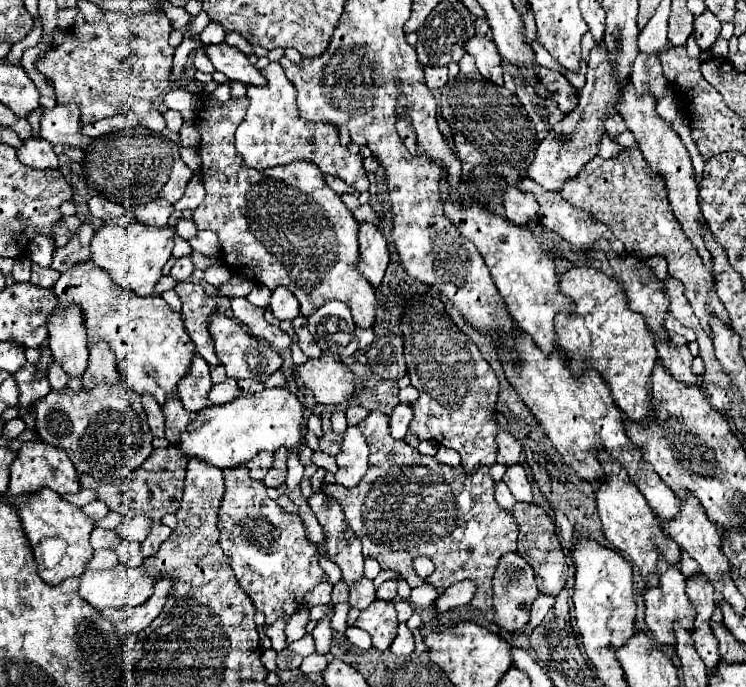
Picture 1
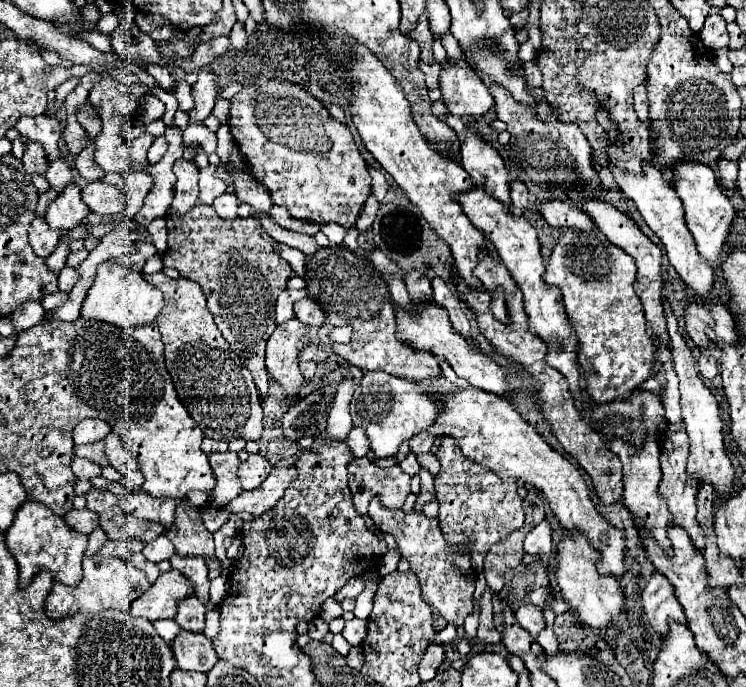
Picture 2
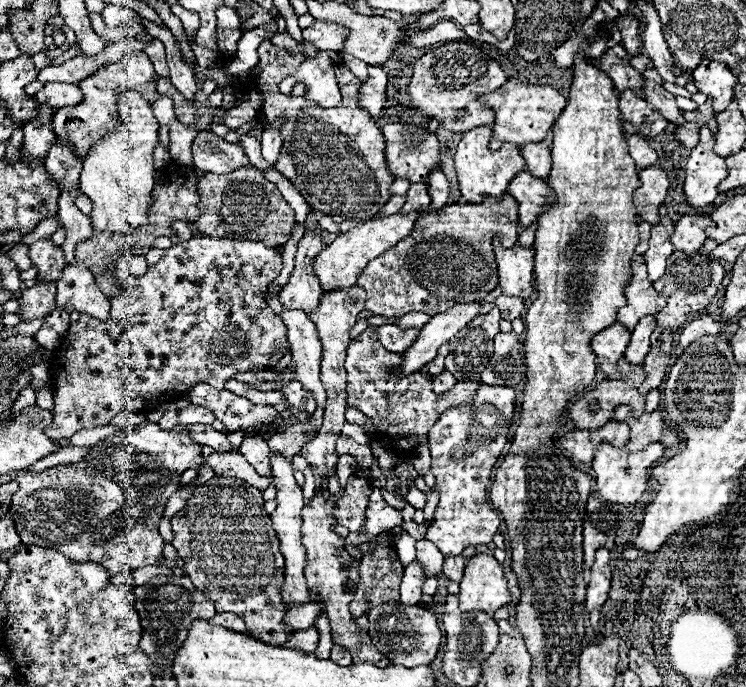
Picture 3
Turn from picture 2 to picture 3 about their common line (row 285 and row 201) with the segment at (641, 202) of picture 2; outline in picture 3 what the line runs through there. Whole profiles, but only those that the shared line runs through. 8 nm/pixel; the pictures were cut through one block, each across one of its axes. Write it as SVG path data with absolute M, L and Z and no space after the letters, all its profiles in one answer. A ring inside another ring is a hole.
M702 126L700 142L692 148L684 178L684 196L692 208L704 208L718 196L716 188L728 174L724 158L714 154L714 134Z

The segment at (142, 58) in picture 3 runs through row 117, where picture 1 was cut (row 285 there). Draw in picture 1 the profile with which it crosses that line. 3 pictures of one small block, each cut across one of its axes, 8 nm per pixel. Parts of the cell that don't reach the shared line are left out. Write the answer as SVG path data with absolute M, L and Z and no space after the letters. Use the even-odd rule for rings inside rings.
M92 260L66 270L52 290L58 302L78 302L84 308L88 342L106 340L110 344L118 370L134 392L148 392L158 404L164 404L168 394L176 392L178 380L188 372L194 342L186 334L180 316L172 312L160 296L138 296L116 286L112 278L108 278L108 272L96 268Z

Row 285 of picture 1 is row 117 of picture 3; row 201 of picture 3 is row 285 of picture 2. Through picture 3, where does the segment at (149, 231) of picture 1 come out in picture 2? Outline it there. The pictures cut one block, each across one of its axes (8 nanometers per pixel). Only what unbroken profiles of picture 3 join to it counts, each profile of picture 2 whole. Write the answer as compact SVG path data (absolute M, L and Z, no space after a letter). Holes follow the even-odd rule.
M108 260L98 266L96 278L82 302L80 316L86 320L102 320L122 328L136 328L136 326L152 322L162 308L164 308L164 298L160 290L148 284L140 272L128 270L126 266Z

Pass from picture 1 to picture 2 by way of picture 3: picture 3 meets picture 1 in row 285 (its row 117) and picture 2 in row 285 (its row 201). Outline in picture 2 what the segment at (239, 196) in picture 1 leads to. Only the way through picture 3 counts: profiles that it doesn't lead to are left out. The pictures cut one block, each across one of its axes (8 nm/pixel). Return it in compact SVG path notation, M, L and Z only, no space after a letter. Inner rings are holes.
M344 246L320 248L318 252L308 254L306 260L310 272L304 272L306 294L316 298L320 308L324 308L328 324L352 326L352 340L348 344L332 344L332 350L342 360L362 370L382 370L406 380L430 380L434 376L442 376L434 354L412 350L412 346L396 338L396 308L386 280L378 274L370 260Z

